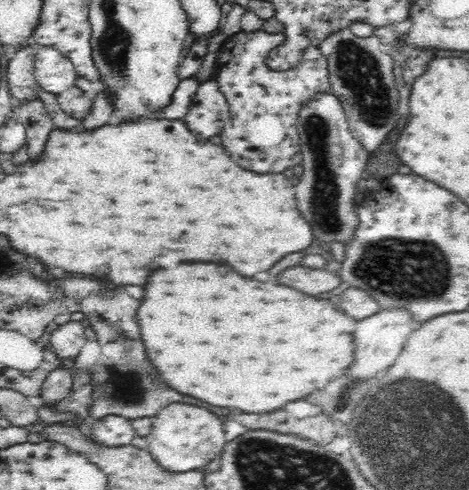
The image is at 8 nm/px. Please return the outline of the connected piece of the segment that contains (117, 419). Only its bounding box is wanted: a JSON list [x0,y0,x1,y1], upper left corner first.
[89,416,138,445]

